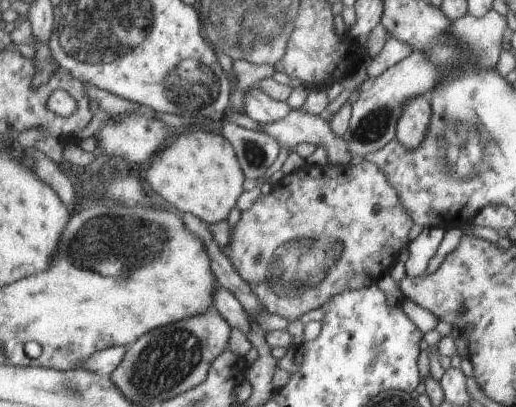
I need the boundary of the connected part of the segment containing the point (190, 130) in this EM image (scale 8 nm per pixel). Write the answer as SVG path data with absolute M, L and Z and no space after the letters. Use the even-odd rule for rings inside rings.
M200 126L187 127L185 132L178 134L175 140L161 149L146 166L148 182L164 200L179 211L192 214L205 221L207 225L216 221L226 220L228 211L234 207L236 197L242 191L242 172L239 160L232 151L233 146L224 135L210 133Z

